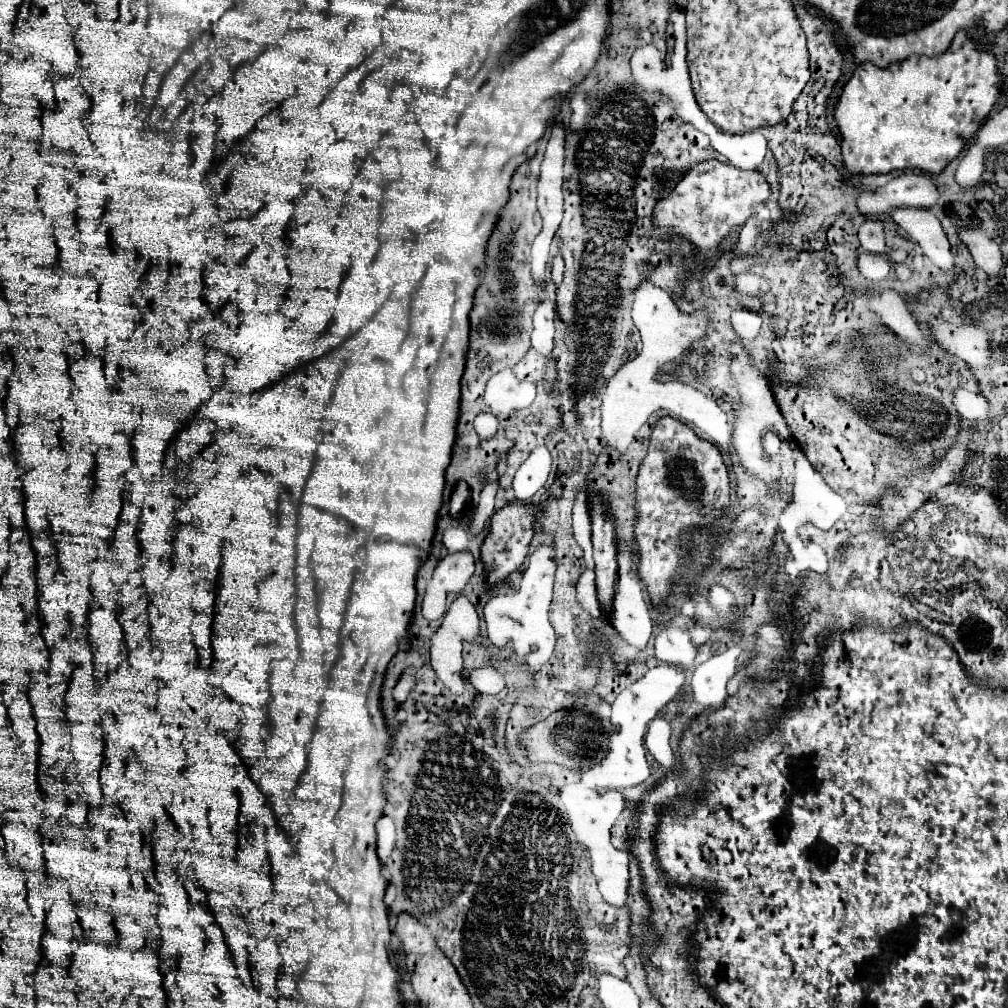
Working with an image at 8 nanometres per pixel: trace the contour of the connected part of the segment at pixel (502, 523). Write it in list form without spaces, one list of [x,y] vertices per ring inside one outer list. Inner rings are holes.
[[[512,501],[512,503],[506,503],[502,509],[494,511],[494,515],[490,517],[490,531],[480,547],[482,561],[484,561],[486,571],[488,571],[488,577],[486,577],[488,589],[496,587],[510,573],[514,573],[522,567],[522,561],[526,559],[526,551],[528,551],[530,541],[534,537],[534,523],[536,523],[538,513],[540,513],[540,509],[536,509],[536,505],[532,505],[532,503]]]

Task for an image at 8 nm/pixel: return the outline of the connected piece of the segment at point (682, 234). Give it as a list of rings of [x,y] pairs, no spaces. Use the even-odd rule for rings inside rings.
[[[708,159],[694,165],[682,181],[656,203],[652,225],[662,229],[664,235],[686,239],[694,247],[694,265],[702,267],[708,259],[720,253],[720,245],[728,239],[728,235],[738,231],[752,217],[752,207],[768,201],[770,193],[770,185],[760,171],[746,171],[716,159]]]

